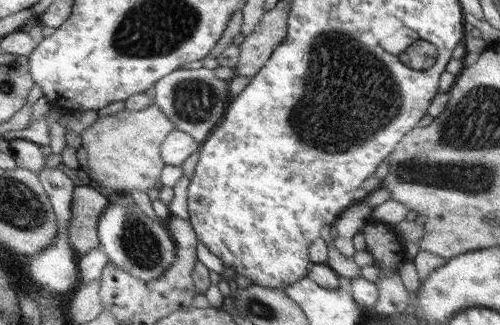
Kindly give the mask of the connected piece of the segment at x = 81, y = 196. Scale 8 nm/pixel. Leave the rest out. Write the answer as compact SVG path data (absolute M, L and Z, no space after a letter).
M89 184L75 187L68 234L70 245L75 249L79 259L99 246L98 216L102 214L107 203L107 197L97 193Z

